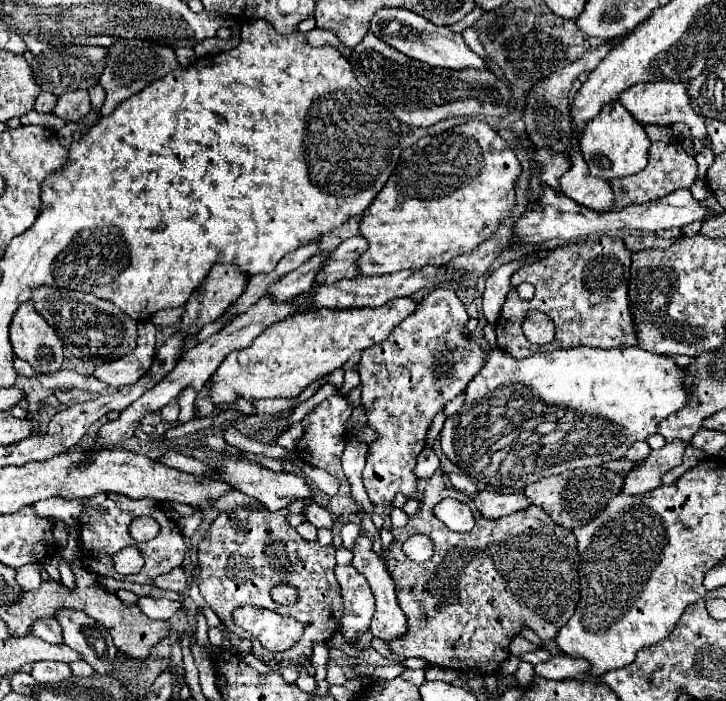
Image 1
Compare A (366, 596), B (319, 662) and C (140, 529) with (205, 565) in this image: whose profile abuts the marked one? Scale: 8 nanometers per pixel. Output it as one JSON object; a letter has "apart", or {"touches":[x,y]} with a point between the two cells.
{"A":{"touches":[340,596]},"B":{"touches":[315,643]},"C":"apart"}

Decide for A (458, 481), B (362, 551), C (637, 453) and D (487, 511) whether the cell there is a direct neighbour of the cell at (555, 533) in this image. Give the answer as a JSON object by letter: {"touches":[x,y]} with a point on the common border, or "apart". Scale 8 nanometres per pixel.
{"A":{"touches":[459,490]},"B":{"touches":[398,604]},"C":"apart","D":{"touches":[495,518]}}

